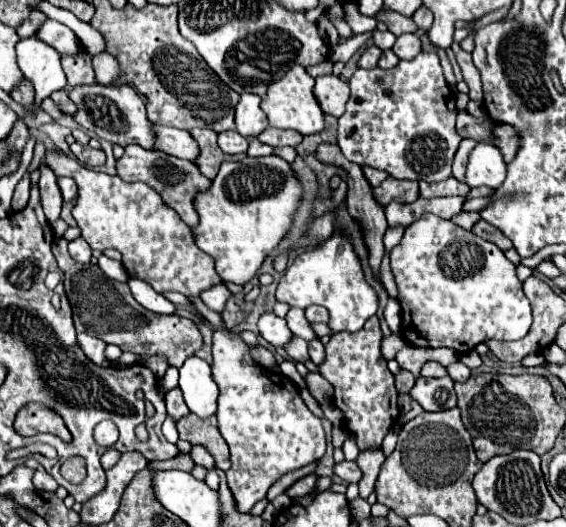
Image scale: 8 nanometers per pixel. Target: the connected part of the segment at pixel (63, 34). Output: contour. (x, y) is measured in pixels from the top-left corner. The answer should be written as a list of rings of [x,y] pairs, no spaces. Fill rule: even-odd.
[[[46,20],[38,28],[36,38],[46,42],[60,54],[78,54],[78,50],[80,50],[80,40],[76,38],[76,34],[68,26],[60,24],[56,20]]]

